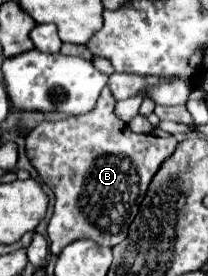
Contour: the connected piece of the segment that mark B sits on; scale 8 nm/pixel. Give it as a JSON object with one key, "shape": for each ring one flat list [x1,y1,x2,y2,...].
{"shape":[[104,87,96,107,86,115,62,121,42,121,26,137,26,155,42,181,54,191,54,215,48,223,50,251,58,255,76,239,92,239,102,247,116,247,126,239,150,179,176,147,176,137,158,139,138,135,114,113,116,99]]}

